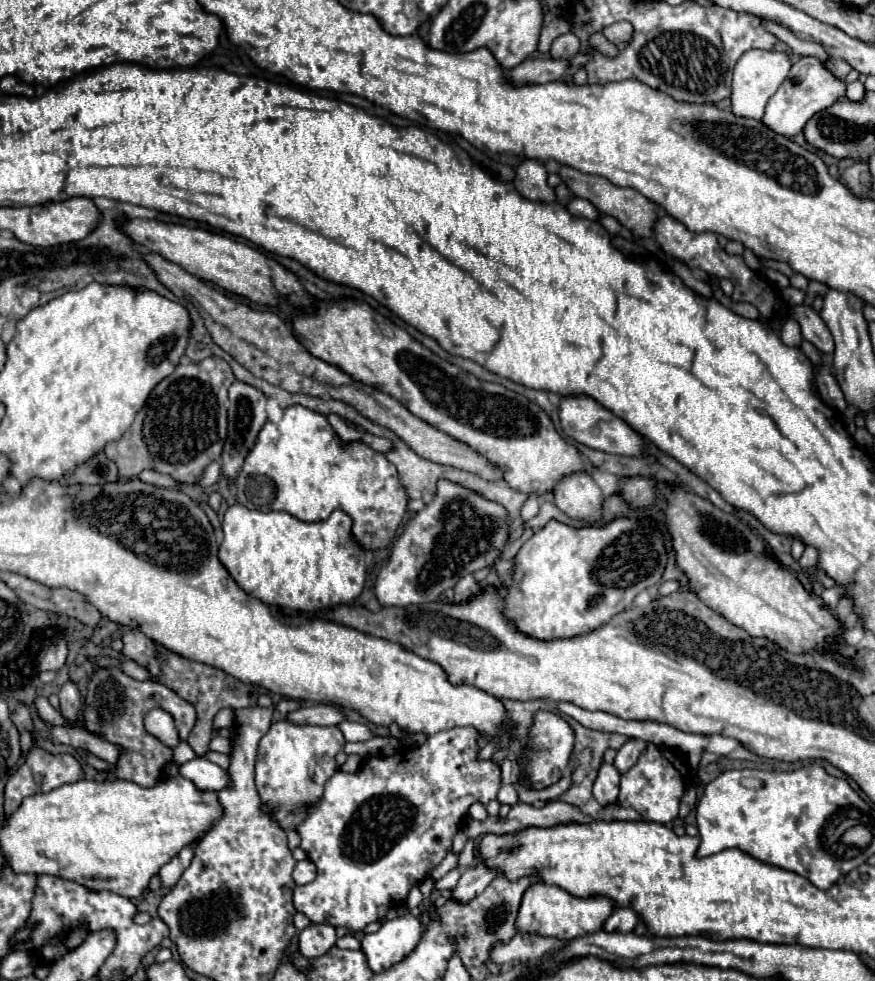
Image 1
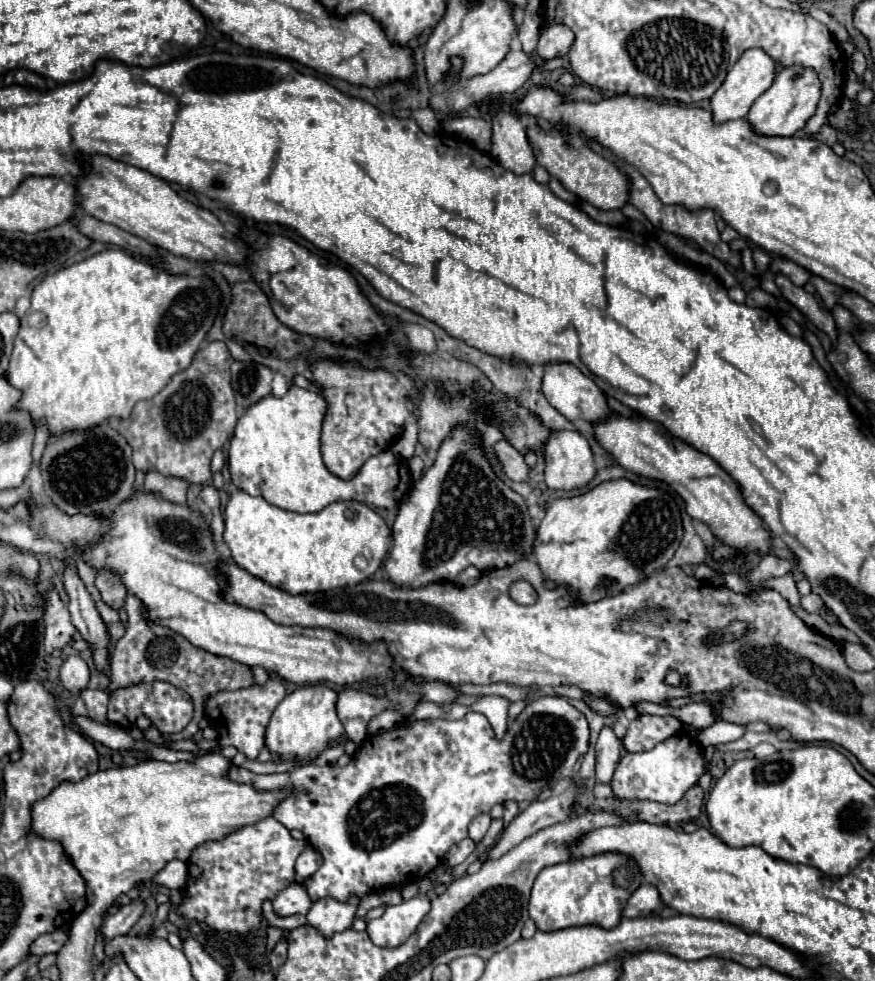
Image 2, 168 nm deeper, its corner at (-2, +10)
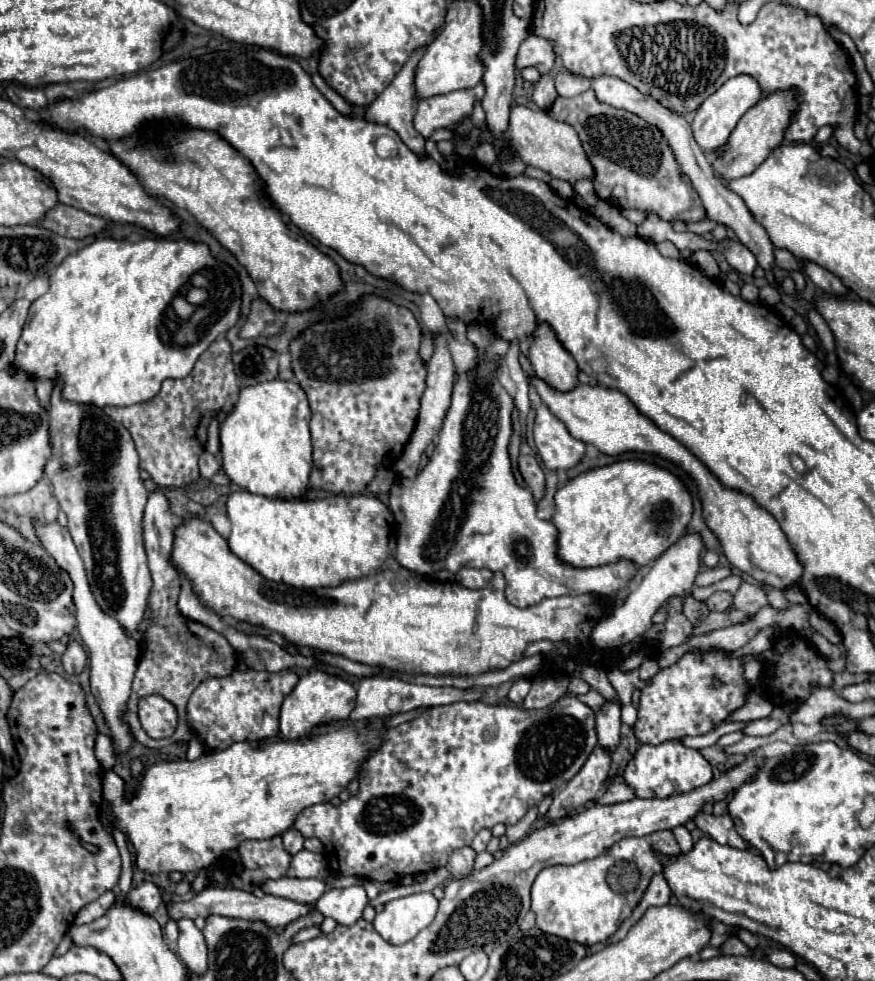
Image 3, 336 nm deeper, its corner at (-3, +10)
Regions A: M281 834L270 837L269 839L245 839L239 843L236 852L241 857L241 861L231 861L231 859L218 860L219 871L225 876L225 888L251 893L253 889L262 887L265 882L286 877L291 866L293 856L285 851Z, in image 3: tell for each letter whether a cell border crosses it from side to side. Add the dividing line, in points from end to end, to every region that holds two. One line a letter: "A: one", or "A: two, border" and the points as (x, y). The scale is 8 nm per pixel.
A: one

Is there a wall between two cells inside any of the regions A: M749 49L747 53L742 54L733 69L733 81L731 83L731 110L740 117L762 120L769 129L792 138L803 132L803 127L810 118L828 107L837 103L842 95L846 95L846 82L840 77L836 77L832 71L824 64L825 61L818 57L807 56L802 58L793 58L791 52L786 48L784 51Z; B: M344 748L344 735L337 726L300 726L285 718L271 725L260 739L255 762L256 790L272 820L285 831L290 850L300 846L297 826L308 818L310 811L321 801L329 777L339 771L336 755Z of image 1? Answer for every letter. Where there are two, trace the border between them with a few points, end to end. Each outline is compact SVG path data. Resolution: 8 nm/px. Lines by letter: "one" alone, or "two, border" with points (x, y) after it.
A: two, border (794, 59), (787, 75), (765, 104), (762, 119)
B: one

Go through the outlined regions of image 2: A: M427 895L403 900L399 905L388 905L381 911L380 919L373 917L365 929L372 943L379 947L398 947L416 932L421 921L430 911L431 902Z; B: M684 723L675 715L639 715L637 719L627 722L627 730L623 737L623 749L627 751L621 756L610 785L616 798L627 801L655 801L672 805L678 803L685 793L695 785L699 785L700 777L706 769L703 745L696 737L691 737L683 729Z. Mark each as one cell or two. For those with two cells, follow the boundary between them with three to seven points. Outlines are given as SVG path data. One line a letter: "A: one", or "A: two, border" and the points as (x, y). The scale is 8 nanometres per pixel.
A: one
B: two, border (683, 731), (668, 736), (650, 750), (627, 752)

